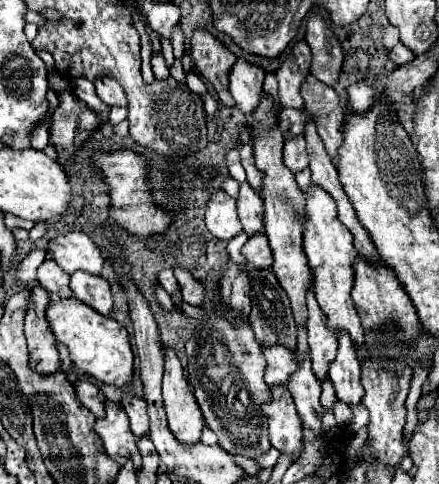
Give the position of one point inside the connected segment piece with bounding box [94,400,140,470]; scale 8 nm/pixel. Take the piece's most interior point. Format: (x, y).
(114, 429)

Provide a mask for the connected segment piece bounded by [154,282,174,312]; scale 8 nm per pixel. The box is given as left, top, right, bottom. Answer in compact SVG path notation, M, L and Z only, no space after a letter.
M160 282L154 286L154 290L156 290L156 300L158 300L158 304L162 306L162 310L172 312L172 310L174 310L174 302L172 302L170 294L162 288L162 284L160 284Z

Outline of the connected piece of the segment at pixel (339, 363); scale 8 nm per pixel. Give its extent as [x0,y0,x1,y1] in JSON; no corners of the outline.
[330,330,364,404]

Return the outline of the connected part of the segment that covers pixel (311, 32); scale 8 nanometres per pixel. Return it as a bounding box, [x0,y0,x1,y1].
[306,16,342,86]

